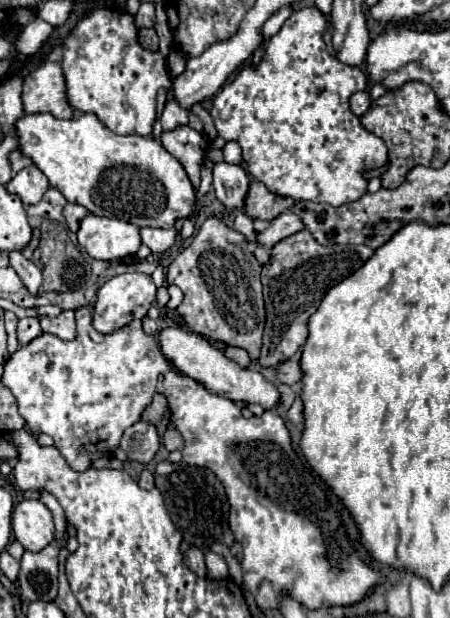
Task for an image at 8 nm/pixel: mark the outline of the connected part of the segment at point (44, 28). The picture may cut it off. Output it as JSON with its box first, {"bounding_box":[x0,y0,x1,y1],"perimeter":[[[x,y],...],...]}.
{"bounding_box":[16,18,52,58],"perimeter":[[[36,18],[34,22],[30,22],[24,32],[20,34],[18,42],[16,42],[16,48],[18,48],[18,54],[20,58],[26,58],[26,56],[32,56],[40,46],[42,42],[52,34],[52,26],[40,18]]]}

